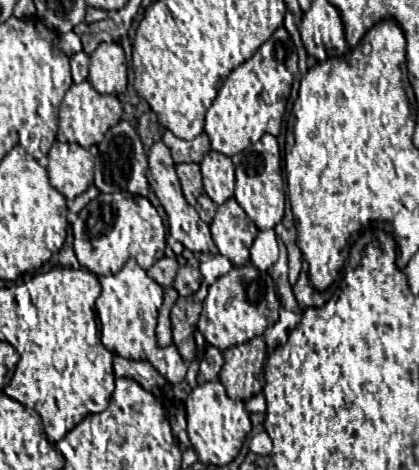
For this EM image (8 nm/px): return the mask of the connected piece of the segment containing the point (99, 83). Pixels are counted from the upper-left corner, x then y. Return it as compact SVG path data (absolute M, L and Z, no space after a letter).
M101 43L91 53L89 83L99 93L121 95L127 89L127 59L119 43Z

